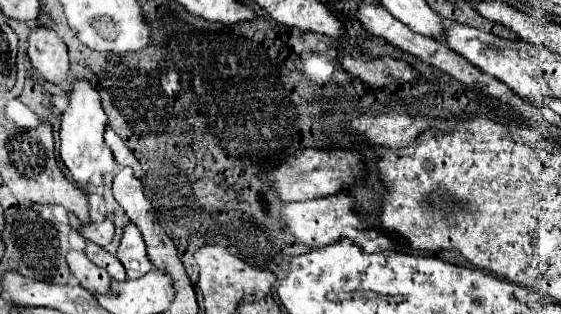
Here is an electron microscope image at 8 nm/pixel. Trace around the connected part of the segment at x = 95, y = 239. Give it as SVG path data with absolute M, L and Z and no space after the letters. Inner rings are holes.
M105 219L101 223L85 223L79 227L79 235L83 235L87 241L91 241L99 247L105 247L111 243L113 231L115 231L115 225L111 219Z

